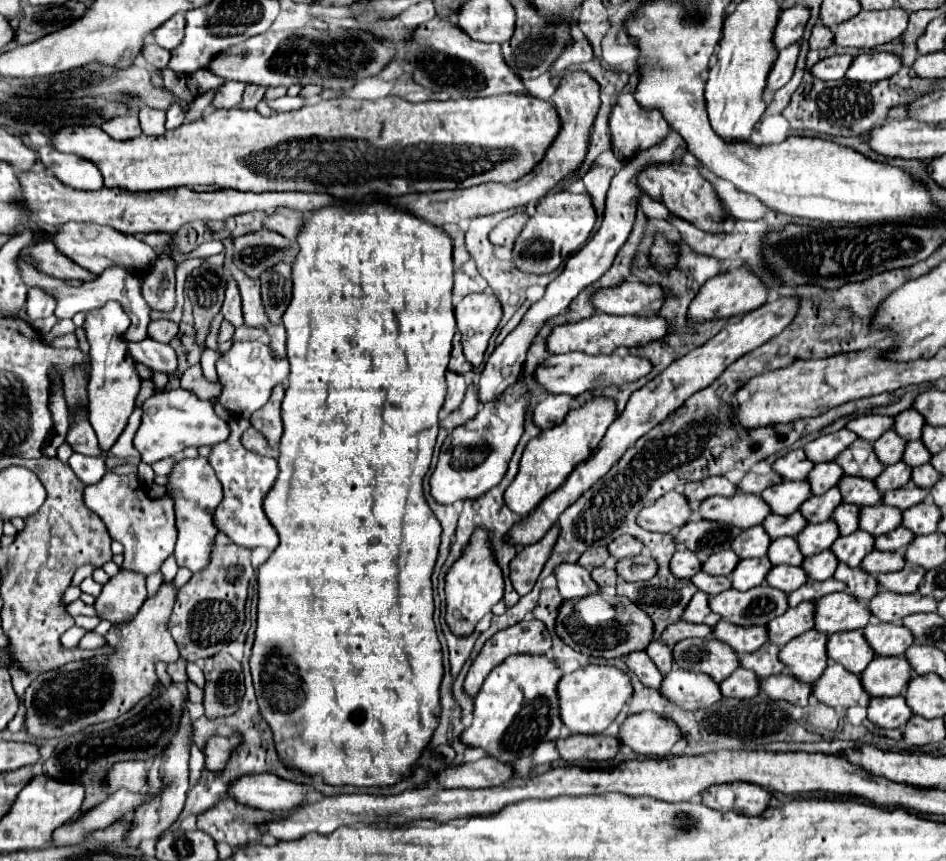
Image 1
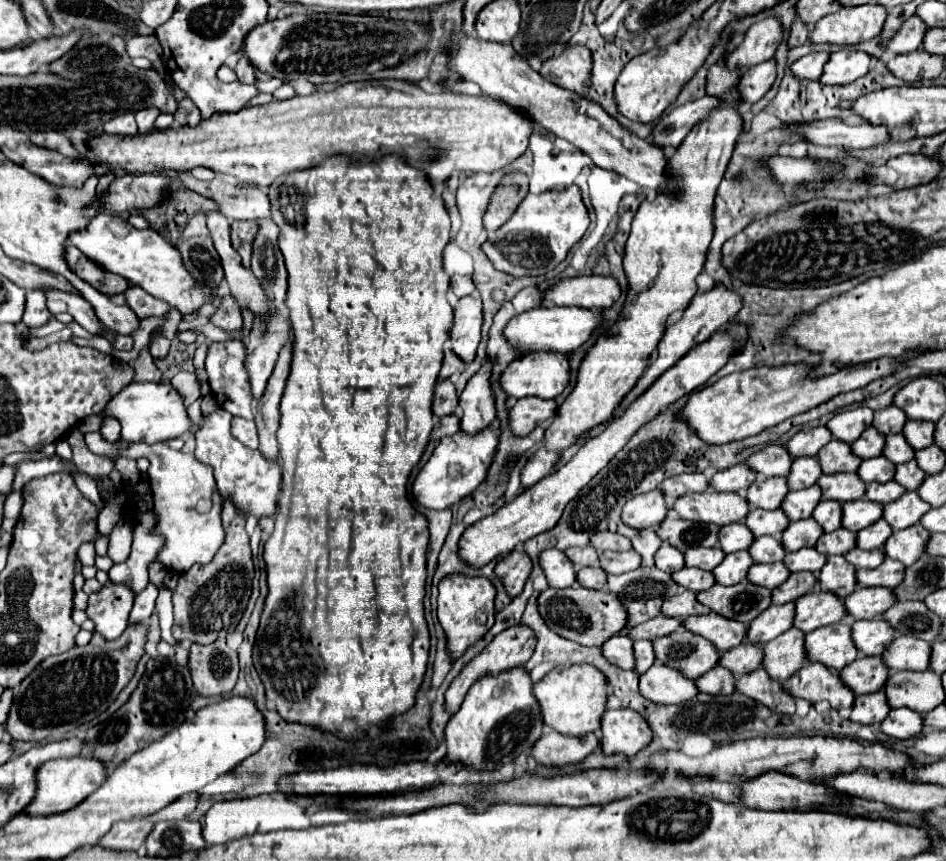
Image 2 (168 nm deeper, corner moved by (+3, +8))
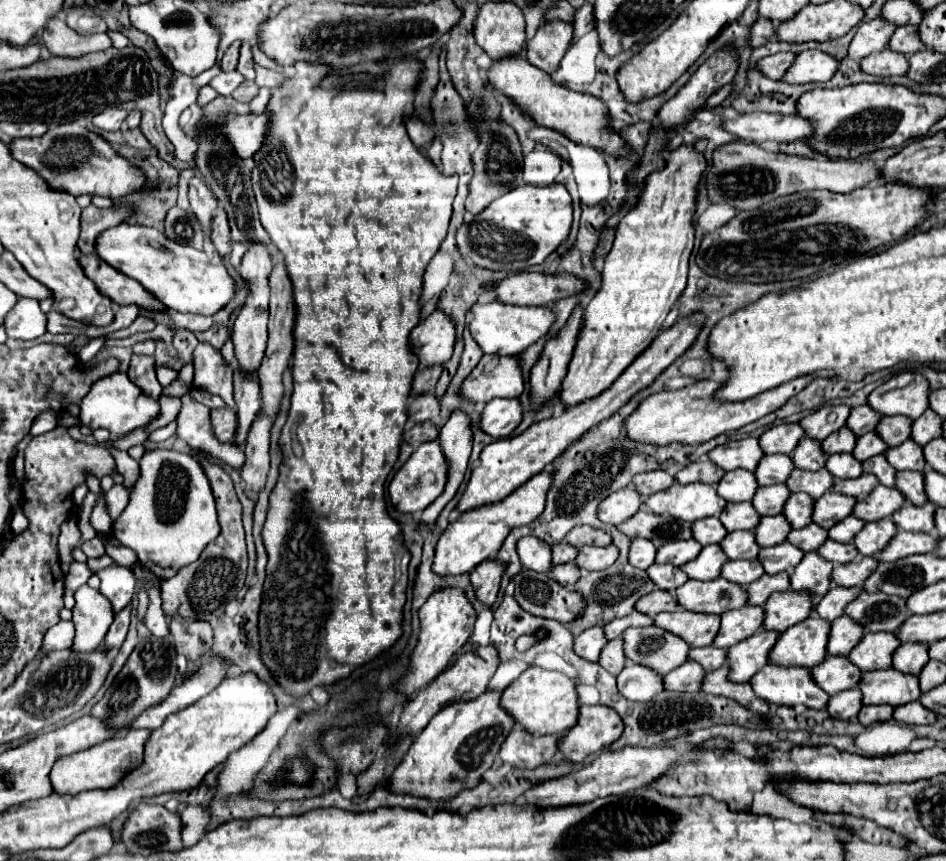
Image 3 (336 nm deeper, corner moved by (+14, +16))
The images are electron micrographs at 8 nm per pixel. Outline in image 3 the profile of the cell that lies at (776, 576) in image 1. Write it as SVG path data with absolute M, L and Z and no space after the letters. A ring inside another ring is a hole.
M732 560L732 562L726 562L720 572L722 578L732 580L740 586L758 580L762 574L764 574L764 568L760 566L758 560Z

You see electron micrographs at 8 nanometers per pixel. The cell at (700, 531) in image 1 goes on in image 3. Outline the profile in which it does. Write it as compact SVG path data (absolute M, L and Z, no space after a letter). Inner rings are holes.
M638 510L632 518L616 526L620 532L624 532L630 538L646 538L656 548L670 540L690 540L690 522L676 520L672 516L660 516L646 510Z

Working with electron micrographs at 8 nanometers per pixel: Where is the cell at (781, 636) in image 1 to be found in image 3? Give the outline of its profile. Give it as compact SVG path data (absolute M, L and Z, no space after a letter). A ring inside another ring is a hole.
M744 606L744 608L732 610L732 612L724 612L714 646L726 650L726 648L734 646L736 642L752 636L764 620L762 610L764 608L760 608L760 606Z

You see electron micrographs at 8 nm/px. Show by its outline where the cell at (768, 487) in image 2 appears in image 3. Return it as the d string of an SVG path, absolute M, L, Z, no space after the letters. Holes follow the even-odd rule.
M732 470L722 476L716 492L726 502L744 502L744 500L752 500L756 488L758 488L758 484L756 484L756 478L752 472Z

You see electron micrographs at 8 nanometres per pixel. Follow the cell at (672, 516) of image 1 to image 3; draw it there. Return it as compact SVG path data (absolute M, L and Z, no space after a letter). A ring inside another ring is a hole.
M626 486L624 490L618 490L600 502L598 518L604 524L616 526L616 524L628 520L632 514L636 514L638 508L640 508L640 494L634 488Z

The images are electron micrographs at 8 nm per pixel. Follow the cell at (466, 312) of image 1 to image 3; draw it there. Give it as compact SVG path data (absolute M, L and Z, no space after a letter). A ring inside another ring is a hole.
M436 310L424 322L420 322L412 334L410 344L420 366L436 366L450 360L454 350L454 326L452 320Z

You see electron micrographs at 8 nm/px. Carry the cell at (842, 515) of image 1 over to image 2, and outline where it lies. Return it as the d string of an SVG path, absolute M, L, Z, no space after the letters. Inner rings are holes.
M821 500L813 512L813 518L823 526L825 532L833 532L841 526L841 504L837 500Z

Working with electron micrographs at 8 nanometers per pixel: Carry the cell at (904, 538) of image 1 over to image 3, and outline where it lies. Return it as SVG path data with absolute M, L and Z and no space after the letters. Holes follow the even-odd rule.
M848 516L846 520L840 520L840 524L834 524L832 530L828 530L828 538L836 542L852 542L852 538L856 536L856 532L860 532L862 526L864 526L862 520Z

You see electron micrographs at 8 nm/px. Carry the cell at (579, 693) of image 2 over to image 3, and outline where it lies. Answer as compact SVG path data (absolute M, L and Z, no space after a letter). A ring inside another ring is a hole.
M530 666L524 670L504 692L502 692L502 702L500 706L514 718L518 726L522 726L526 732L534 732L534 736L544 736L544 734L562 734L572 724L578 720L578 694L576 694L576 684L552 670L544 670L538 666Z

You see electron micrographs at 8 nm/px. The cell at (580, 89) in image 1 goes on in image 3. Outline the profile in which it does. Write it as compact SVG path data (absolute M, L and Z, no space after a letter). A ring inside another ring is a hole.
M550 20L548 24L542 24L536 36L528 40L528 62L544 72L556 70L568 50L572 32L572 24L564 20Z

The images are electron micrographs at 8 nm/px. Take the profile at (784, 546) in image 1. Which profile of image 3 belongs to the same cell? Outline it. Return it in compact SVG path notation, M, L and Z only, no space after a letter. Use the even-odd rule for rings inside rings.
M732 532L724 536L724 540L718 544L728 560L752 560L758 556L760 546L754 540L752 532Z

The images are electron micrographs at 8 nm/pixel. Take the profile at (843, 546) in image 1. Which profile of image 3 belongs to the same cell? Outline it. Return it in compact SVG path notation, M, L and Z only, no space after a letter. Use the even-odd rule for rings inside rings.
M808 524L808 526L800 528L800 530L792 530L786 540L788 540L790 544L802 548L804 552L812 552L812 550L820 548L820 544L822 544L826 538L828 538L828 532L826 532L824 528L820 528L818 524Z

